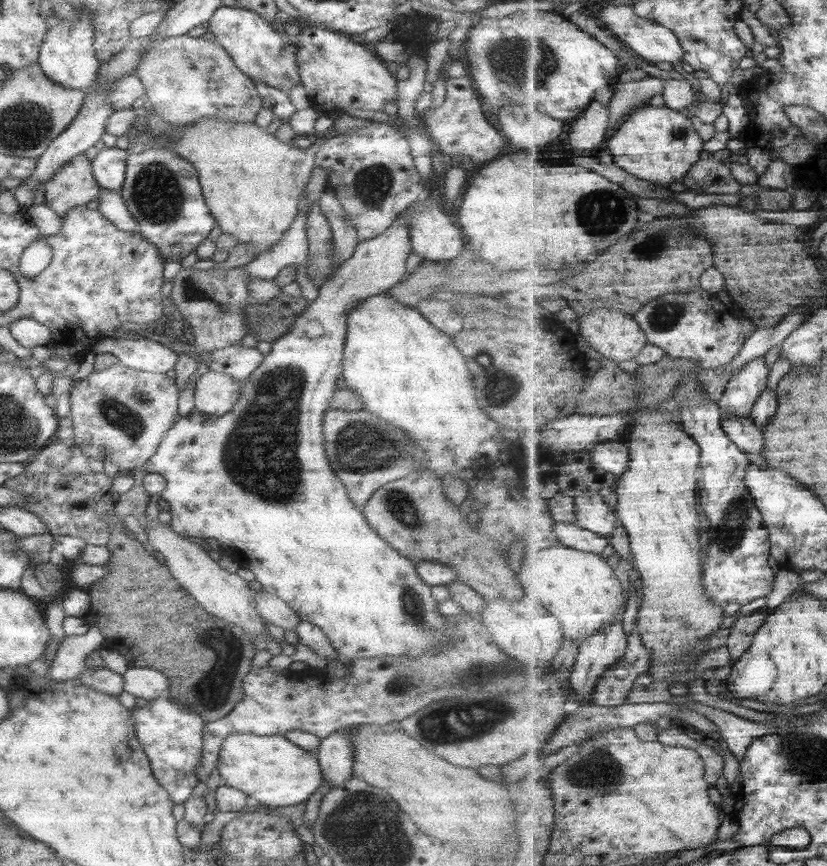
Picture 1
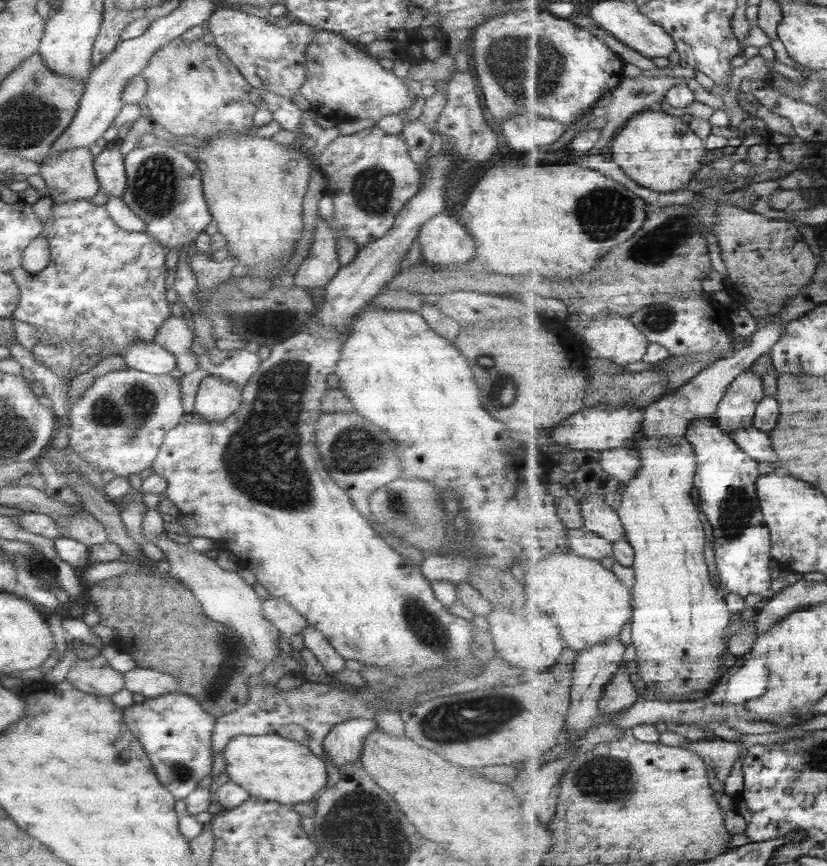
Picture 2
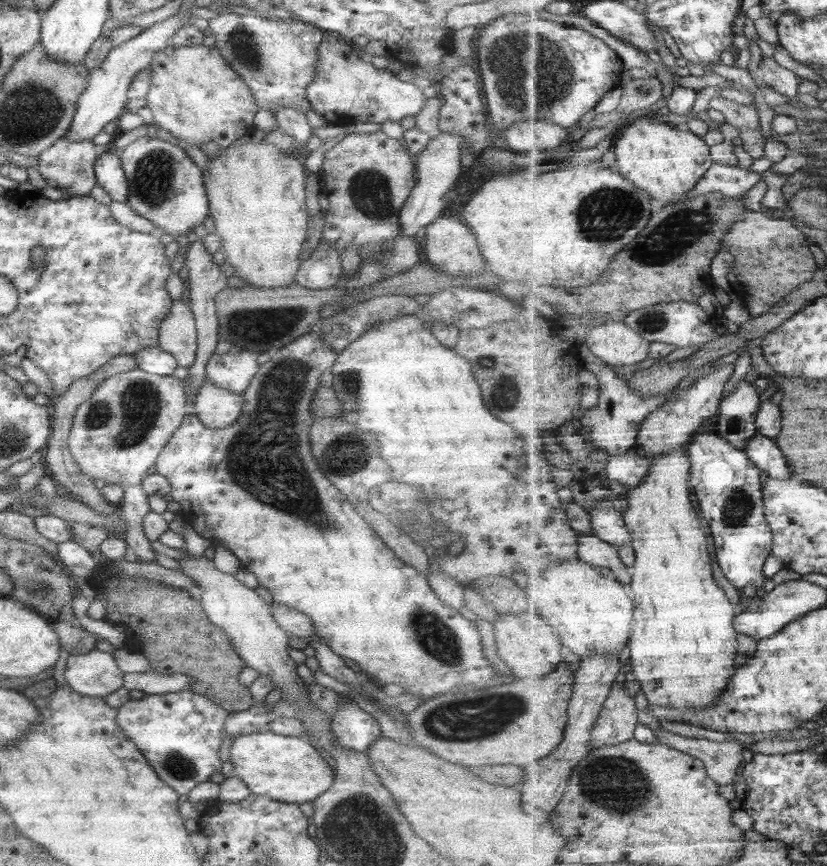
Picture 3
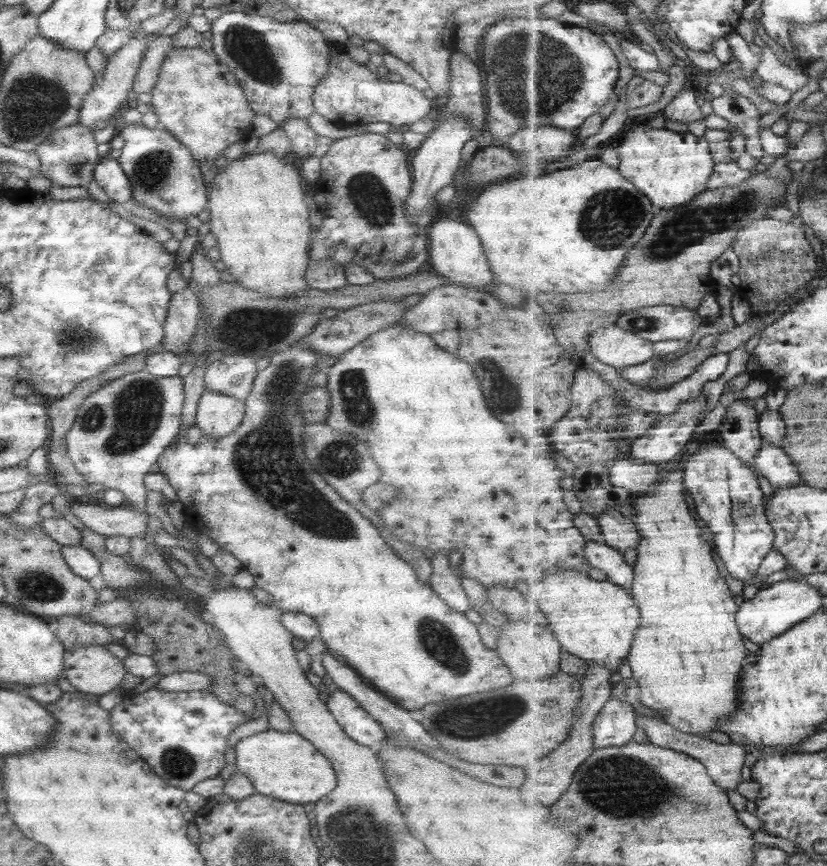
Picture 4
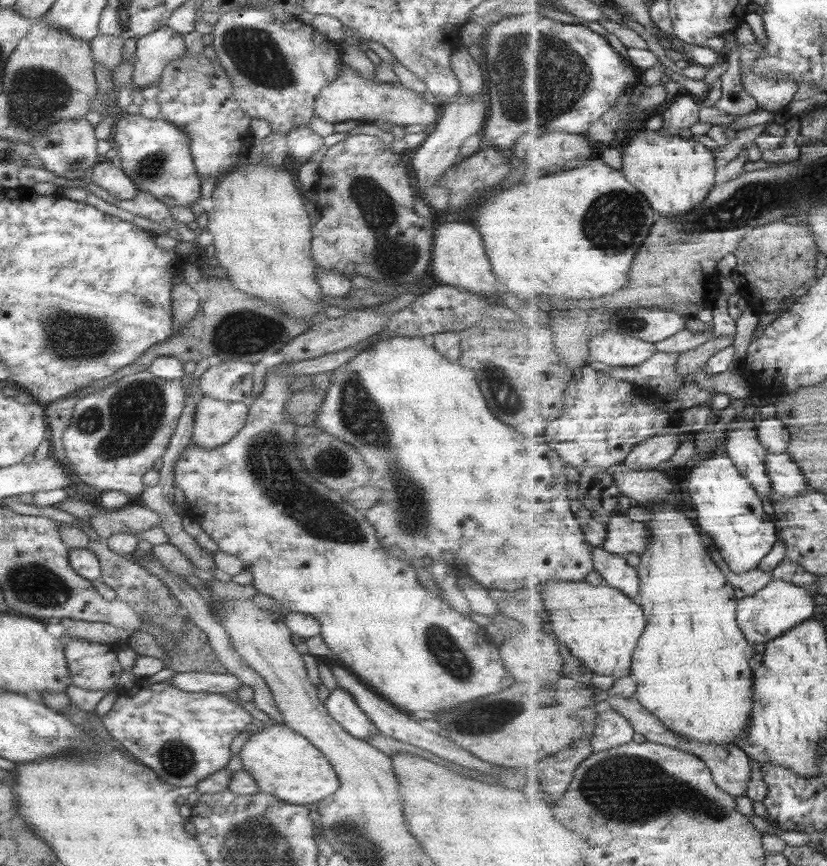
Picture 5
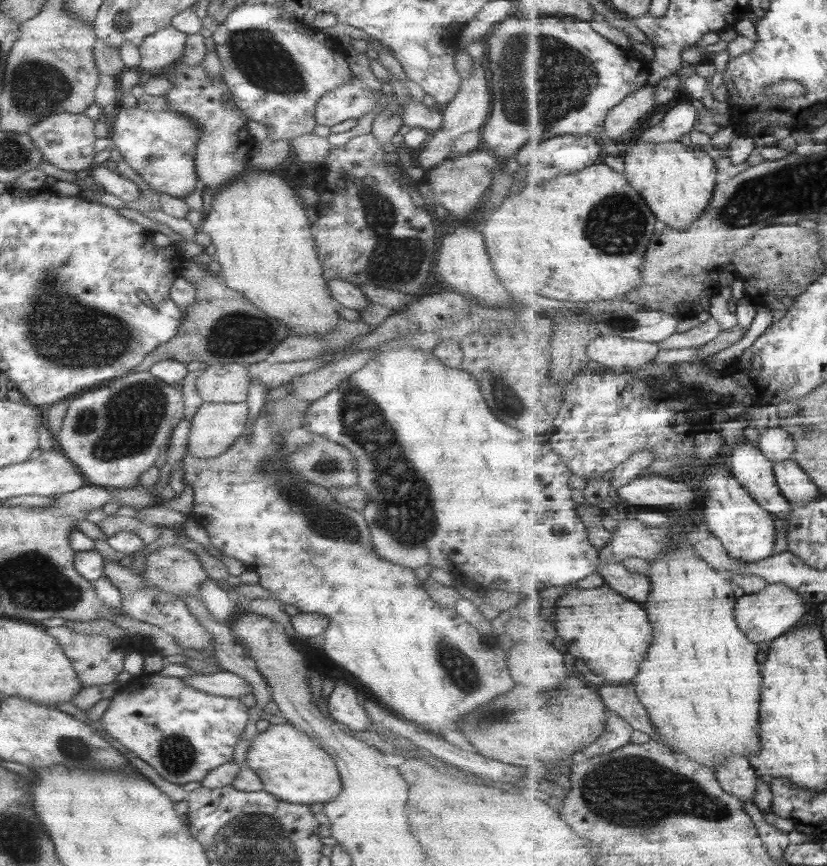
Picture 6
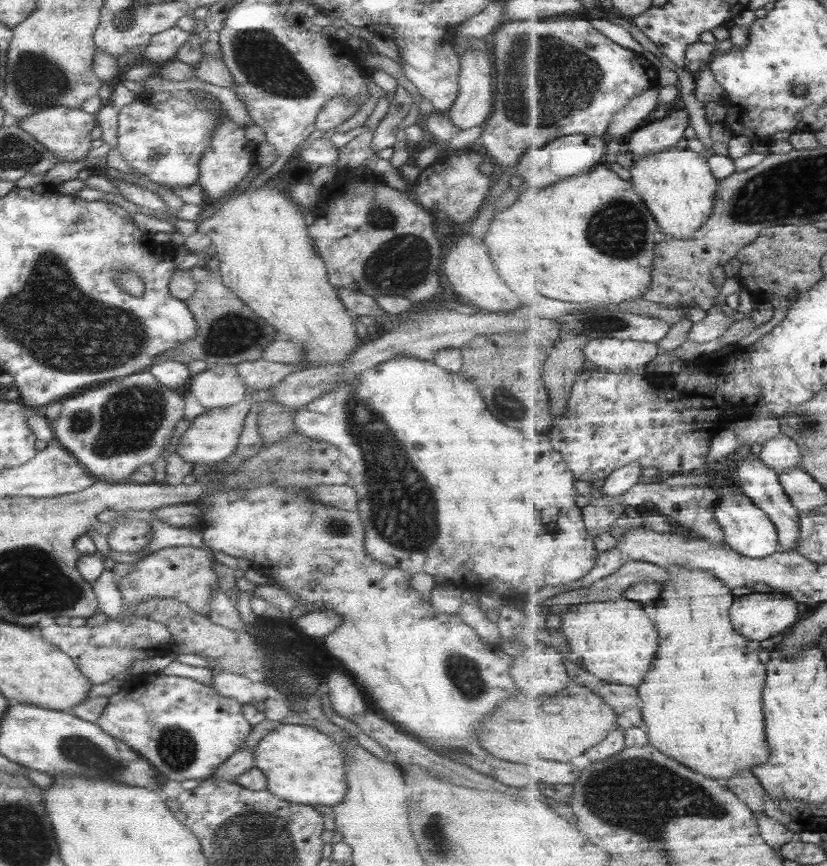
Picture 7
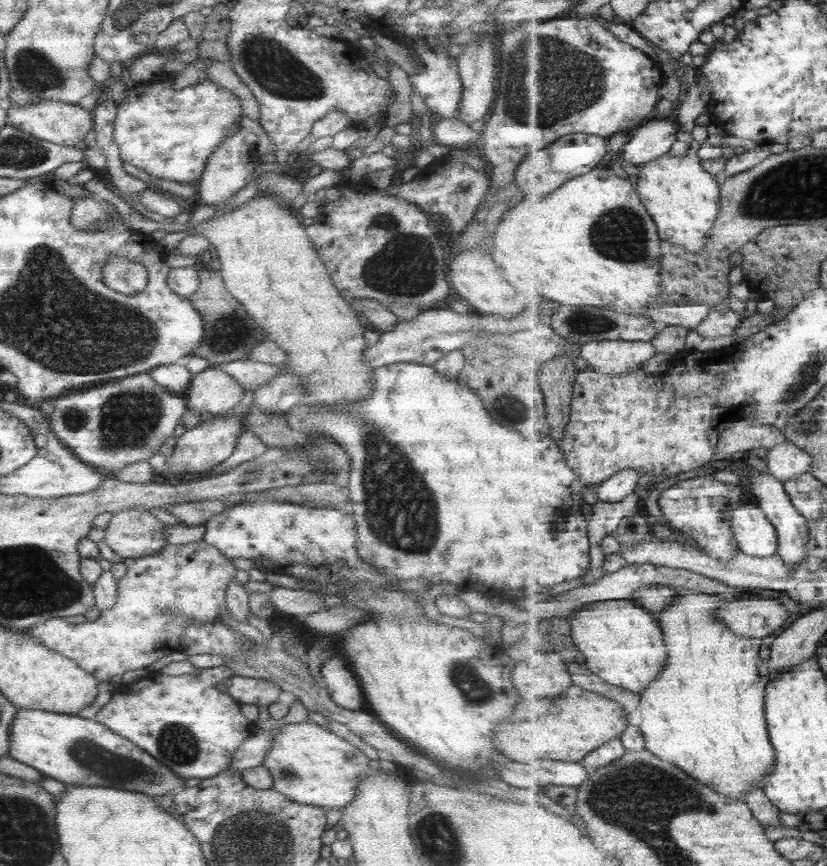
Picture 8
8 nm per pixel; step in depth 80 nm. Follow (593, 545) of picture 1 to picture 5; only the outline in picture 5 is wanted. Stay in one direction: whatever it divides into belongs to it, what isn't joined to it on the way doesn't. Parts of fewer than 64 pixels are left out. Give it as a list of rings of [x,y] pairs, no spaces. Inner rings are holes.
[[[595,546],[594,564],[595,571],[609,586],[621,590],[634,600],[639,596],[641,592],[639,574],[637,569],[626,561],[626,557],[611,554],[602,546]]]

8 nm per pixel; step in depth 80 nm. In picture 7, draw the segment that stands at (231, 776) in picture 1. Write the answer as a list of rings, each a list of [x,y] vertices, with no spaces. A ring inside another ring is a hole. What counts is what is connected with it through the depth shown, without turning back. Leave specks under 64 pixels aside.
[[[279,724],[257,741],[254,750],[254,766],[266,778],[266,788],[281,800],[303,806],[335,806],[345,796],[344,750],[330,736],[307,725]]]

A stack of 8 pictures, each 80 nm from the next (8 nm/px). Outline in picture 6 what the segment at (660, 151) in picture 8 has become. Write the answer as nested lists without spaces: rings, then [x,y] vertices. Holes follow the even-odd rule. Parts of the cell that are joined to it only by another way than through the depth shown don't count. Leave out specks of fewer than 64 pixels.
[[[691,102],[677,103],[669,109],[663,120],[655,126],[643,131],[637,139],[637,143],[650,142],[650,144],[667,144],[679,142],[682,136],[691,132],[697,122],[697,109]]]

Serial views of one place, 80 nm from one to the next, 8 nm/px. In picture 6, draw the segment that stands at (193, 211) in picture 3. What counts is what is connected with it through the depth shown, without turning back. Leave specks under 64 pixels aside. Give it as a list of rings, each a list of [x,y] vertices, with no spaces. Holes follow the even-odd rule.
[[[118,107],[112,119],[111,147],[120,154],[120,158],[145,181],[155,192],[183,198],[195,190],[198,178],[194,171],[194,150],[200,130],[190,121],[171,110],[144,112],[137,107]]]

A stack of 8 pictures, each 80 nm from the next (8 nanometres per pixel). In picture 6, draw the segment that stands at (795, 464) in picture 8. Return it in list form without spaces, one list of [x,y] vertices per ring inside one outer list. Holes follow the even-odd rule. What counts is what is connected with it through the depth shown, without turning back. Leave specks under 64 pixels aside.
[[[781,426],[770,428],[759,438],[759,448],[774,464],[793,460],[795,440]]]

